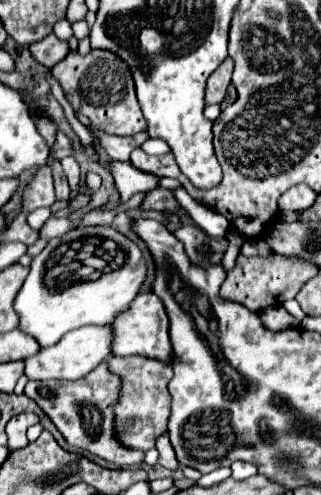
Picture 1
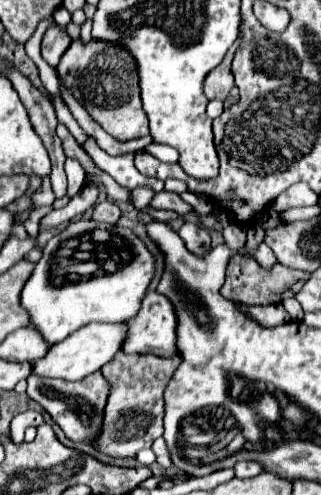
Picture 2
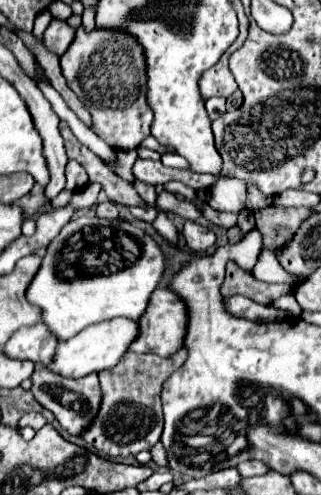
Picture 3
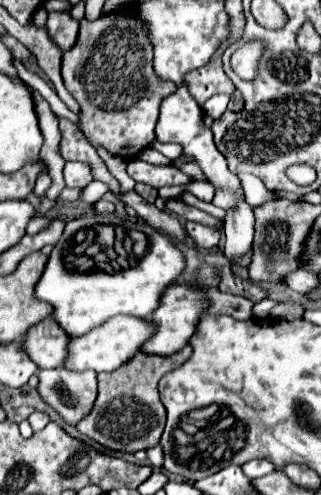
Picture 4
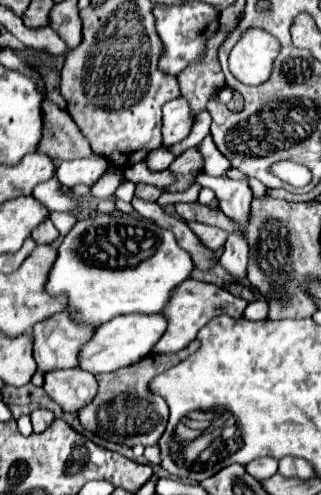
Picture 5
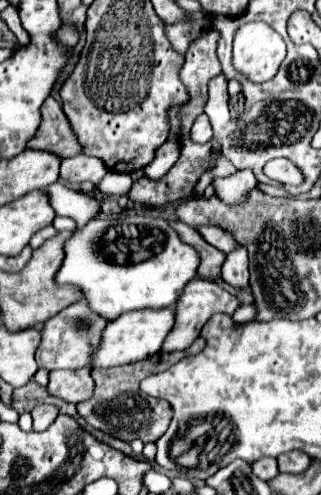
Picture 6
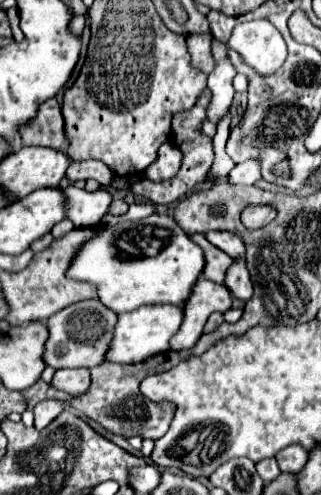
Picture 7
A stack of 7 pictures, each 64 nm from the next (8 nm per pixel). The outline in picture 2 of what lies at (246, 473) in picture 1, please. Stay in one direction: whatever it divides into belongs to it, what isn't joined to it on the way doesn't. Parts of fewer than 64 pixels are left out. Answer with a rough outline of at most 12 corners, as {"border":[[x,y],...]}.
{"border":[[238,462],[236,478],[252,478],[262,472],[258,462]]}

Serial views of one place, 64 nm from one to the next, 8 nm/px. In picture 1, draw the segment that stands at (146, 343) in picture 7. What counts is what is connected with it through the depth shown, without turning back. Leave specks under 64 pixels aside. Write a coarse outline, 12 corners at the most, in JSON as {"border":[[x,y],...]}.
{"border":[[110,326],[76,328],[24,360],[28,380],[78,380],[110,356]]}

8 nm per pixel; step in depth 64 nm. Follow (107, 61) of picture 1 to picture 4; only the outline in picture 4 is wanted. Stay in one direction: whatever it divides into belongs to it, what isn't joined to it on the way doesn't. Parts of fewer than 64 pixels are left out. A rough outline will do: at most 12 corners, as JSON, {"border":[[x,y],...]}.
{"border":[[132,12],[80,20],[62,78],[86,138],[124,160],[154,140],[160,100]]}

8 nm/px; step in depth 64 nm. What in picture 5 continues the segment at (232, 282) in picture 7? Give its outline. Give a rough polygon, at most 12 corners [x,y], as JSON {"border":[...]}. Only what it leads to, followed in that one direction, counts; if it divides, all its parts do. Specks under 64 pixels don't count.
{"border":[[244,230],[228,232],[220,264],[242,282],[248,242]]}

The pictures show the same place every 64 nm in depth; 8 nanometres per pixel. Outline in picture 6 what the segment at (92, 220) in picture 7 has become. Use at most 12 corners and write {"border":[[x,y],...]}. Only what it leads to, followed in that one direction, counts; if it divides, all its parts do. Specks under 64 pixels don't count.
{"border":[[64,184],[42,192],[56,214],[84,226],[100,212],[96,198]]}

